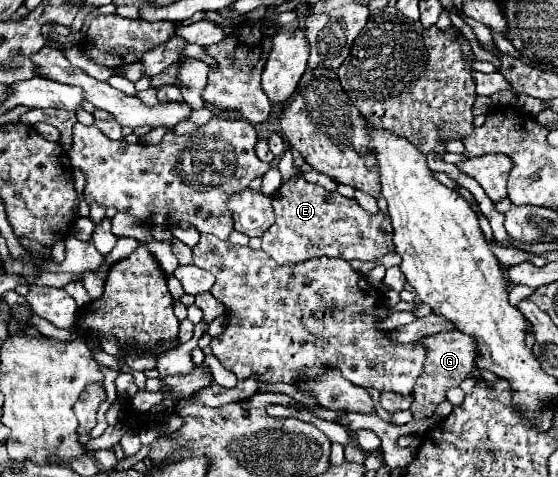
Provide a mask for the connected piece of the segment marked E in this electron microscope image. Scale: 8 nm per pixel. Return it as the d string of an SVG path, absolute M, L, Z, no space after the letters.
M293 177L289 179L275 195L273 195L273 207L275 207L275 223L263 233L263 251L269 253L277 263L299 263L311 257L341 257L347 261L361 259L361 261L377 261L385 253L393 251L391 243L391 233L383 231L381 225L389 217L387 213L379 211L375 215L367 213L355 199L347 199L339 195L337 191L331 193L319 185L307 183L303 177Z

